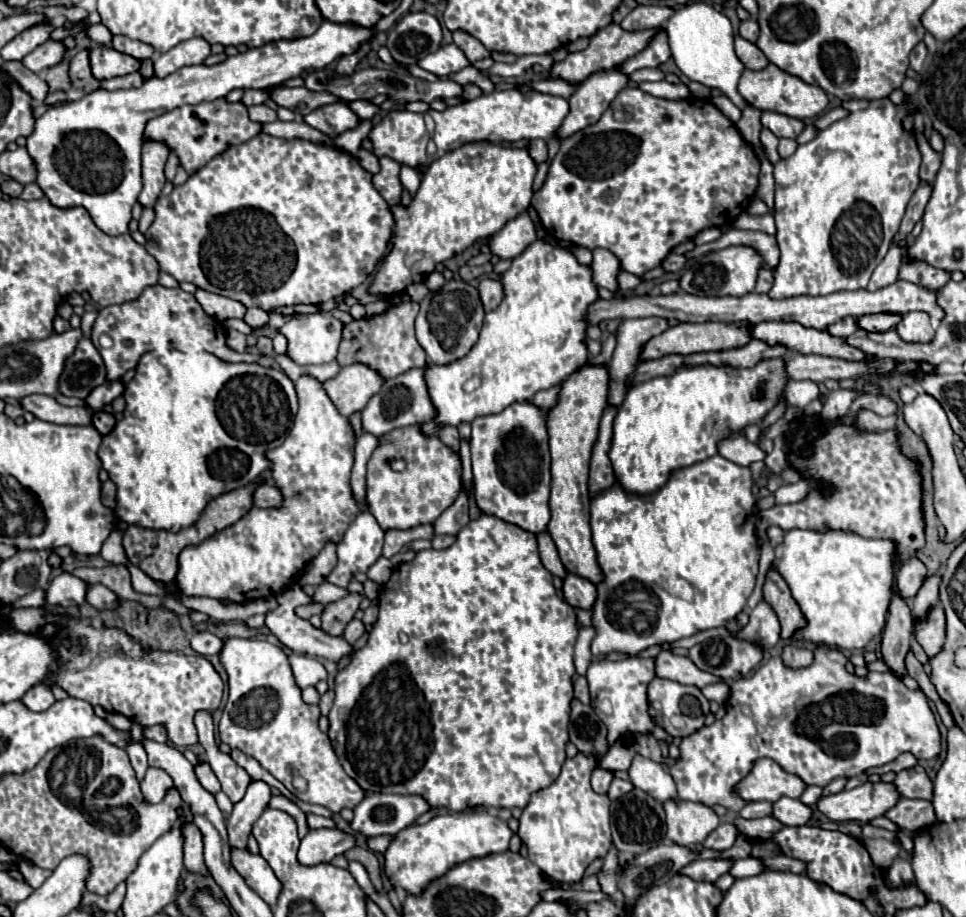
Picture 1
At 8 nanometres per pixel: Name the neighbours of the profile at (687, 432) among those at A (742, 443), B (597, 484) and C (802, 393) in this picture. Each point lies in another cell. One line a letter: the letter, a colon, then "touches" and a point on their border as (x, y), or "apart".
A: touches (725, 437)
B: touches (610, 447)
C: touches (784, 388)

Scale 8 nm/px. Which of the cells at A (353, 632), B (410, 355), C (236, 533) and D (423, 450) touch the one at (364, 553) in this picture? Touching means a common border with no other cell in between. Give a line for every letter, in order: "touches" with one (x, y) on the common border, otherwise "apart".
A: apart
B: apart
C: touches (348, 528)
D: touches (376, 521)

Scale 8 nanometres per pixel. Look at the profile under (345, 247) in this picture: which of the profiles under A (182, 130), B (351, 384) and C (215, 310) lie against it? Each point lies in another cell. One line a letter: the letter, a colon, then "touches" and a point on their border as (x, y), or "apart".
A: touches (225, 151)
B: apart
C: touches (223, 295)

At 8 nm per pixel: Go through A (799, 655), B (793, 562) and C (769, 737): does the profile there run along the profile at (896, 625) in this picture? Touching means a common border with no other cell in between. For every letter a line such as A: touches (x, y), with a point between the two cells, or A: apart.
A: apart
B: touches (887, 610)
C: touches (893, 672)

